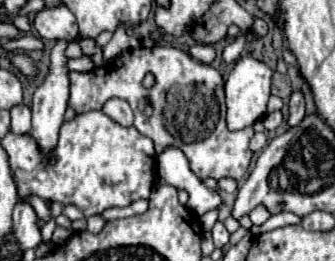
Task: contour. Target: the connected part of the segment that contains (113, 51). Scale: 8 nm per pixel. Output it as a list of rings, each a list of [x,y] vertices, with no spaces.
[[[120,23],[120,25],[116,27],[114,37],[112,37],[110,43],[104,47],[104,59],[106,59],[106,61],[110,61],[110,59],[114,59],[114,57],[118,57],[120,53],[124,53],[124,51],[130,49],[130,37],[126,35],[126,29],[128,29],[126,23]]]

